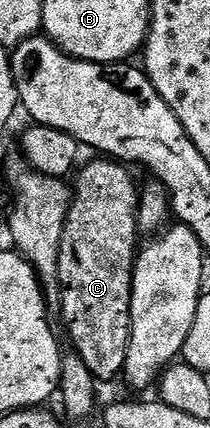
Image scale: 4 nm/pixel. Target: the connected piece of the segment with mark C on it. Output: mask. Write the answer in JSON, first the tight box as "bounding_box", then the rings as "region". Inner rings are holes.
{"bounding_box":[57,157,139,381],"region":[[[97,157],[94,163],[89,163],[85,168],[80,168],[81,176],[74,182],[71,187],[72,195],[67,213],[67,221],[63,229],[63,237],[61,238],[61,248],[59,249],[59,265],[57,266],[57,282],[61,284],[61,301],[59,310],[65,318],[65,323],[69,326],[69,339],[73,342],[72,350],[83,361],[83,365],[87,365],[87,369],[98,381],[104,379],[113,379],[122,374],[125,370],[125,362],[127,361],[127,349],[129,348],[129,338],[131,337],[131,297],[133,296],[133,264],[136,260],[139,250],[139,242],[137,243],[137,235],[139,236],[139,228],[137,225],[137,201],[139,198],[139,183],[133,180],[133,175],[128,166],[124,162],[114,161],[109,157]]]}

